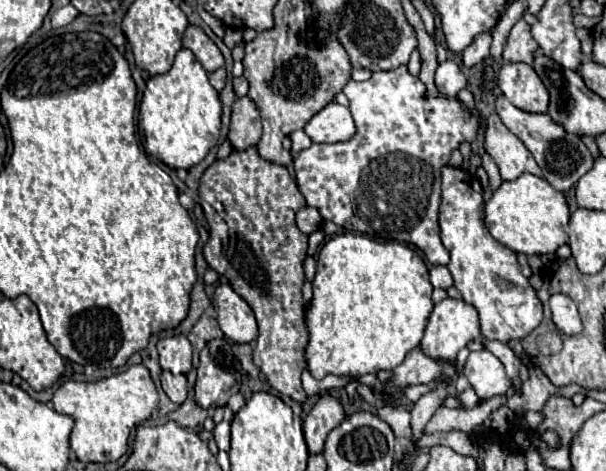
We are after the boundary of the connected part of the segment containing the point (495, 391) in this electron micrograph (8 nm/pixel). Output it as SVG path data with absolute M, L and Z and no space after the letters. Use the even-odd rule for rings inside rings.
M488 349L472 351L464 365L464 377L480 399L504 395L510 389L510 379L504 365Z

